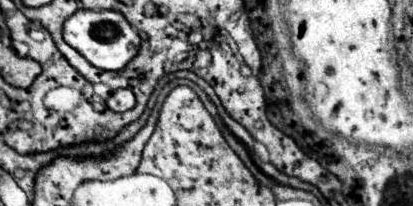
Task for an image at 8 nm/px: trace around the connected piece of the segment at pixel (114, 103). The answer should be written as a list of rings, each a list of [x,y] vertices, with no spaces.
[[[116,89],[116,91],[108,97],[108,101],[106,101],[106,107],[112,109],[112,111],[118,111],[118,113],[128,111],[128,109],[132,109],[134,105],[136,105],[136,99],[134,99],[134,93],[132,93],[130,89]]]

